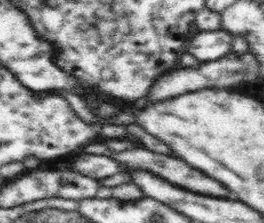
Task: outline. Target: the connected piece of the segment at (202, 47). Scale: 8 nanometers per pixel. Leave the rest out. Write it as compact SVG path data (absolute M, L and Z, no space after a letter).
M194 31L187 41L186 51L199 63L220 60L232 51L233 36L227 31Z

